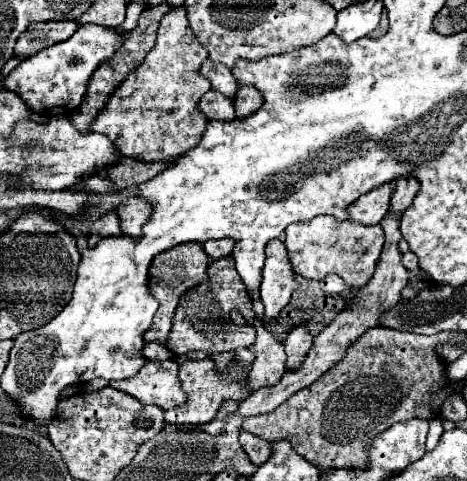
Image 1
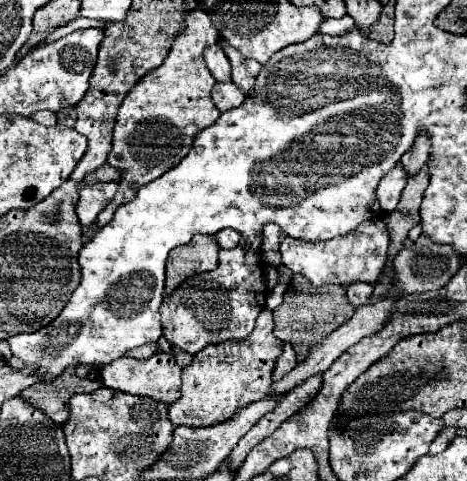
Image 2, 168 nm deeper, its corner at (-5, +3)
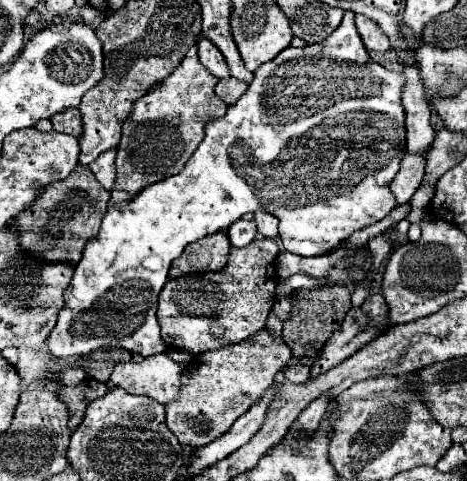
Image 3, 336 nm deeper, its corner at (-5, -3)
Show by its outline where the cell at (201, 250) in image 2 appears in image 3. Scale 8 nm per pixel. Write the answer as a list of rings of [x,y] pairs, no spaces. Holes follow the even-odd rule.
[[[223,233],[207,235],[205,239],[189,243],[185,251],[171,263],[169,279],[201,271],[219,271],[227,265],[229,249],[231,249],[229,239]]]

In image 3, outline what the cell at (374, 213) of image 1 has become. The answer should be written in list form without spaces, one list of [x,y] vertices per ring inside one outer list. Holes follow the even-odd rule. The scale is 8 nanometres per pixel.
[[[405,155],[401,161],[401,169],[391,181],[389,189],[395,195],[399,205],[409,203],[413,193],[417,191],[421,179],[423,179],[423,169],[425,169],[425,157],[423,155]]]

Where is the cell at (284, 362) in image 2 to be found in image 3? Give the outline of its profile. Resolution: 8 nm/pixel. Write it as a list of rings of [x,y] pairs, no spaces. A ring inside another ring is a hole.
[[[291,365],[283,369],[283,377],[291,383],[305,383],[309,379],[309,367],[307,365]]]

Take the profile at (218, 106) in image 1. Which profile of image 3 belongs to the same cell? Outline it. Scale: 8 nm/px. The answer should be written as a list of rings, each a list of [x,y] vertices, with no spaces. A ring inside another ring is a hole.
[[[229,77],[229,79],[223,79],[223,81],[217,83],[215,95],[217,95],[221,101],[225,101],[225,105],[233,105],[233,103],[245,93],[245,89],[247,89],[245,83]]]

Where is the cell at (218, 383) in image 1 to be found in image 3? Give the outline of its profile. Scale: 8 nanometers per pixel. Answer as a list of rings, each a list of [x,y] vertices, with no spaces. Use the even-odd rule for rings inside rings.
[[[265,329],[253,333],[241,343],[195,355],[183,375],[177,403],[167,403],[167,427],[175,433],[181,445],[205,447],[229,431],[229,427],[243,415],[273,383],[275,375],[291,359],[291,349],[281,337],[269,335]]]

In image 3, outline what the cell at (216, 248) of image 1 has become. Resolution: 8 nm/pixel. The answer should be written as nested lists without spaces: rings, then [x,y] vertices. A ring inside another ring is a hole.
[[[239,219],[237,223],[233,223],[227,231],[227,237],[231,241],[233,247],[245,247],[249,245],[257,235],[257,227],[253,221],[245,221],[245,219]]]

